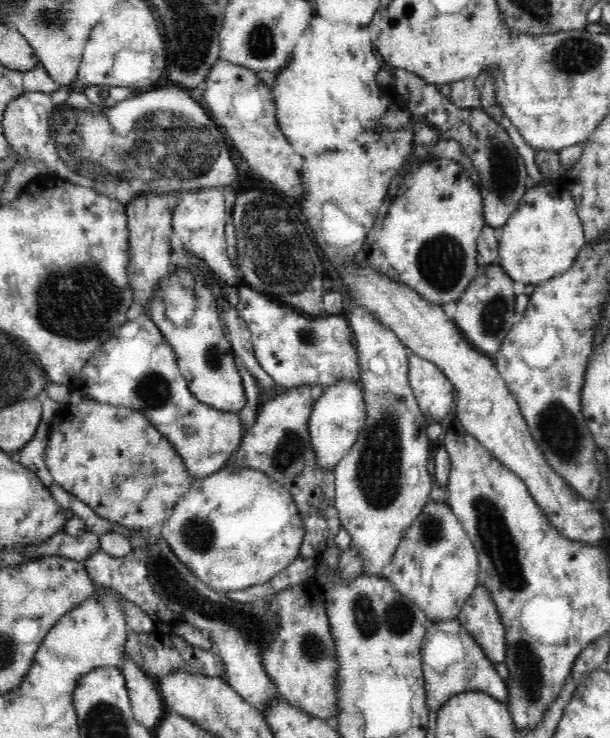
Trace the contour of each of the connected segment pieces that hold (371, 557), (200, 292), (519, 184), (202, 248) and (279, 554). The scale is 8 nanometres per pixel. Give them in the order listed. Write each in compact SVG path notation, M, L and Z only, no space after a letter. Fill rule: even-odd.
M349 295L346 296L346 306L350 308L350 328L353 332L353 340L355 343L355 349L357 350L357 361L360 369L360 382L364 385L362 388L363 399L366 409L366 424L361 428L361 432L356 439L356 442L352 445L350 452L340 460L335 466L335 505L339 512L339 518L341 524L348 531L351 536L351 546L358 551L358 555L362 557L364 561L364 575L381 576L385 571L386 566L390 566L393 559L395 550L399 545L400 539L404 536L405 530L410 527L418 515L422 512L424 505L429 501L432 490L432 475L428 472L428 456L430 456L430 439L428 438L427 426L429 421L424 416L424 413L419 407L415 394L409 384L409 352L399 340L398 335L391 329L386 328L376 317L370 315L368 311L364 311L364 307L356 305Z
M175 270L159 285L150 300L145 311L152 314L153 322L174 349L178 368L192 394L222 412L239 414L247 403L243 379L220 321L218 302L206 281Z
M381 61L385 70L395 76L394 90L396 94L408 101L408 108L416 119L426 120L438 129L438 133L446 140L457 140L464 152L472 160L472 166L478 171L483 196L483 215L487 226L494 228L504 226L510 215L517 209L520 200L527 191L528 172L524 160L510 141L509 134L503 126L491 119L482 107L460 108L442 95L439 86L428 84L423 78L412 72L387 66ZM478 114L478 119L476 119Z
M199 188L182 193L172 215L173 236L186 251L196 255L228 287L240 284L238 268L230 261L225 239L225 196L220 188Z
M230 463L222 468L222 470L210 476L194 480L190 485L190 490L181 499L177 499L171 515L162 525L161 534L174 551L174 554L180 559L180 562L188 567L188 570L196 579L201 580L210 590L226 591L228 593L233 590L242 590L255 584L264 584L264 582L268 582L268 580L276 576L281 570L290 566L299 557L304 536L304 527L290 491L286 490L278 481L272 480L270 476L264 474L262 471L242 468L234 463Z

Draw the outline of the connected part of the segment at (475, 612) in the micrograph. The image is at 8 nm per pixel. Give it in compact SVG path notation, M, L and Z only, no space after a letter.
M482 583L477 584L457 618L491 661L506 660L506 627L502 625L490 591Z

